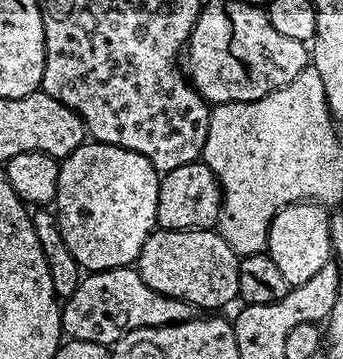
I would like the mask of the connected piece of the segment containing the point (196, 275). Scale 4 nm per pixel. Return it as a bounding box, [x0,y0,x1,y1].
[137,228,239,311]

